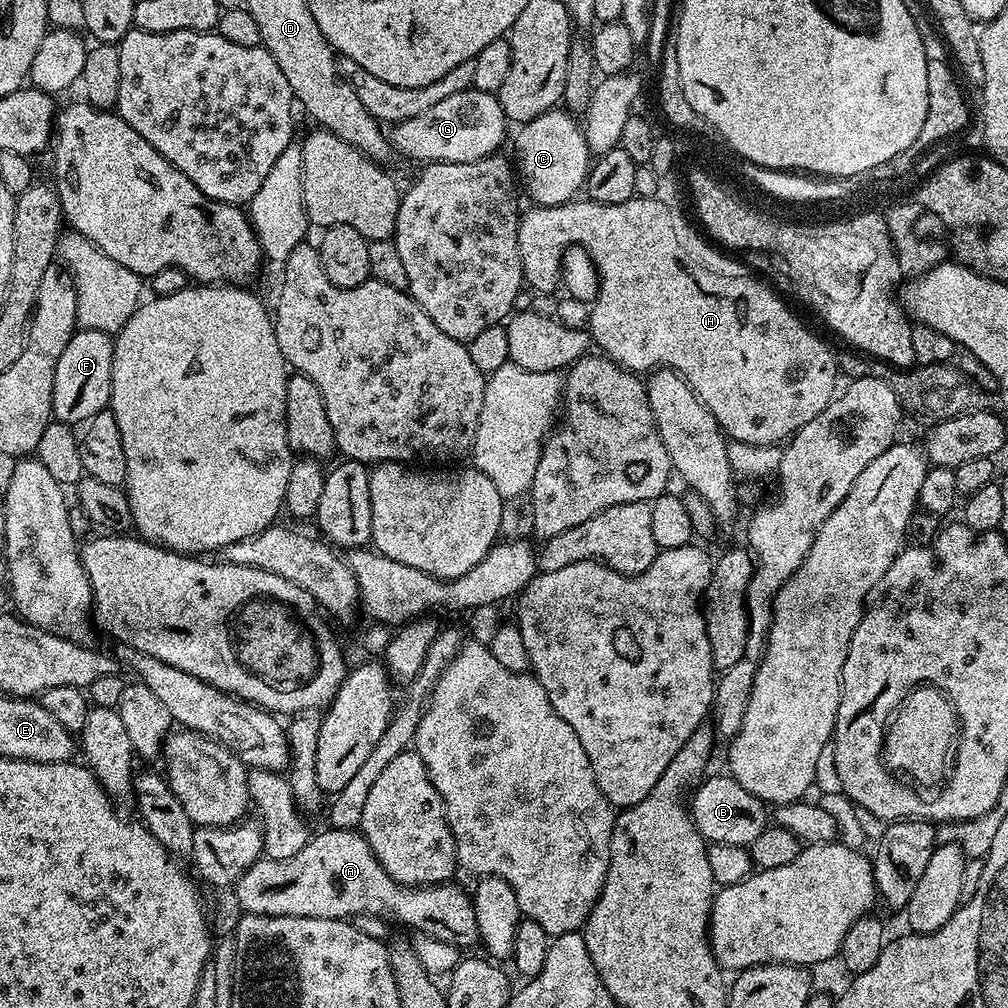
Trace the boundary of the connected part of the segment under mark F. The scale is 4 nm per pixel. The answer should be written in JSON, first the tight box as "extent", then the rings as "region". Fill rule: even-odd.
{"extent":[52,328,113,426],"region":[[[80,328],[66,342],[58,366],[54,366],[52,415],[61,424],[80,426],[91,416],[105,411],[112,402],[113,337],[102,330]]]}

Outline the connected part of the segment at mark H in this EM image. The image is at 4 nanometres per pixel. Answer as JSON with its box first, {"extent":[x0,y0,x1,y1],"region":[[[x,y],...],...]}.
{"extent":[518,198,837,448],"region":[[[573,198],[565,204],[530,208],[529,212],[527,209],[521,215],[518,229],[518,246],[524,267],[525,285],[529,289],[531,287],[541,288],[544,292],[552,292],[555,288],[557,290],[561,283],[560,263],[563,261],[564,252],[572,245],[584,248],[600,275],[600,292],[590,304],[592,317],[586,323],[595,347],[605,357],[635,374],[647,374],[658,368],[674,369],[691,386],[694,394],[698,394],[698,398],[710,410],[710,414],[714,414],[714,418],[732,440],[743,444],[752,444],[756,448],[779,445],[795,436],[799,428],[806,426],[806,422],[818,418],[818,414],[822,414],[822,410],[826,410],[828,403],[837,395],[837,353],[828,349],[766,285],[759,284],[759,279],[755,275],[749,280],[720,280],[720,276],[708,276],[708,272],[696,272],[696,276],[692,276],[692,272],[684,272],[684,268],[680,268],[680,260],[676,260],[676,244],[672,244],[672,219],[674,216],[673,213],[668,213],[667,206],[660,201],[660,198],[633,198],[626,202],[618,202],[618,206],[606,206],[587,198]]]}

